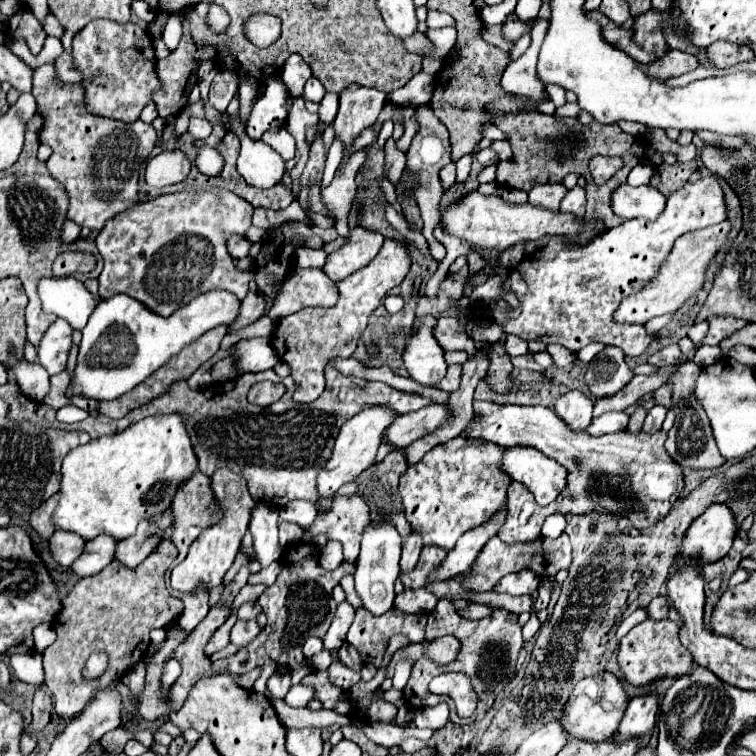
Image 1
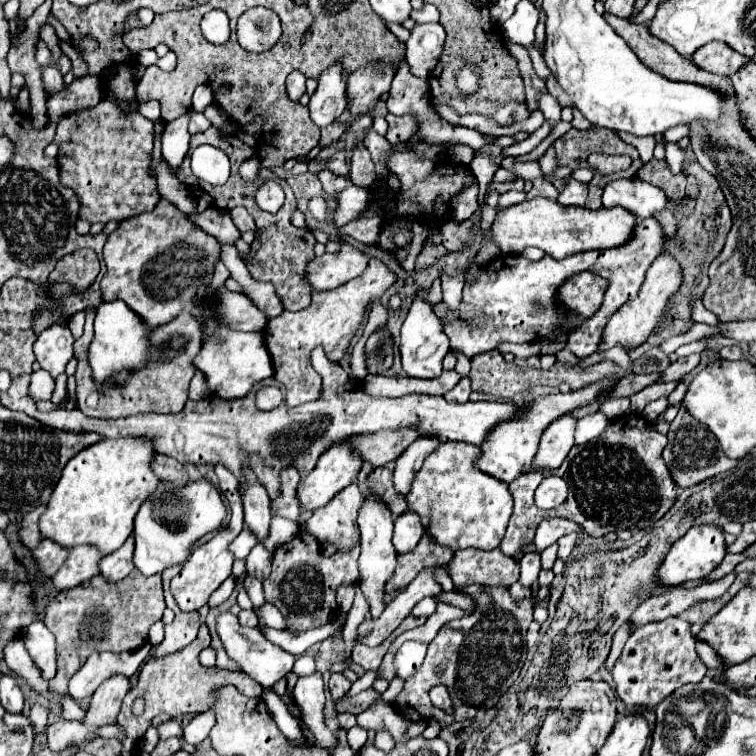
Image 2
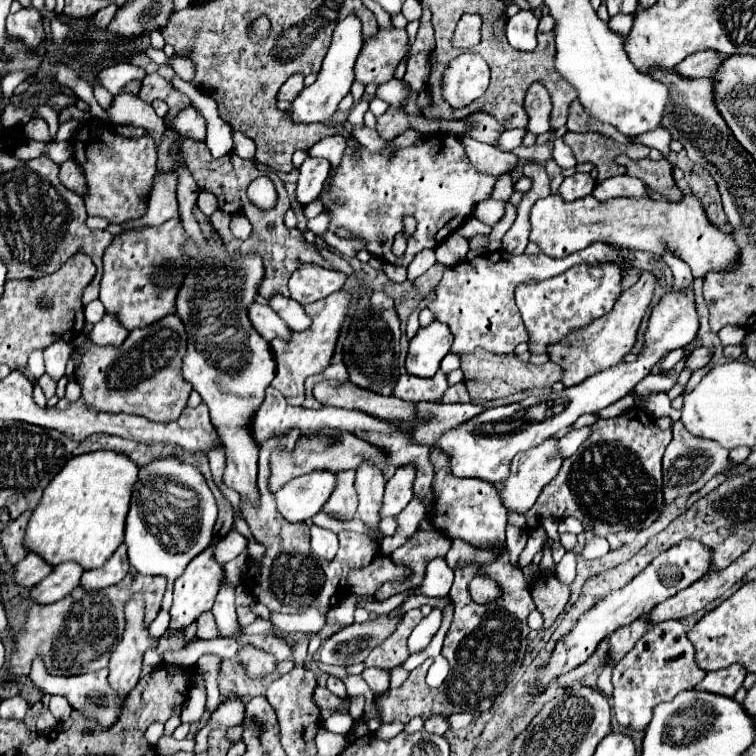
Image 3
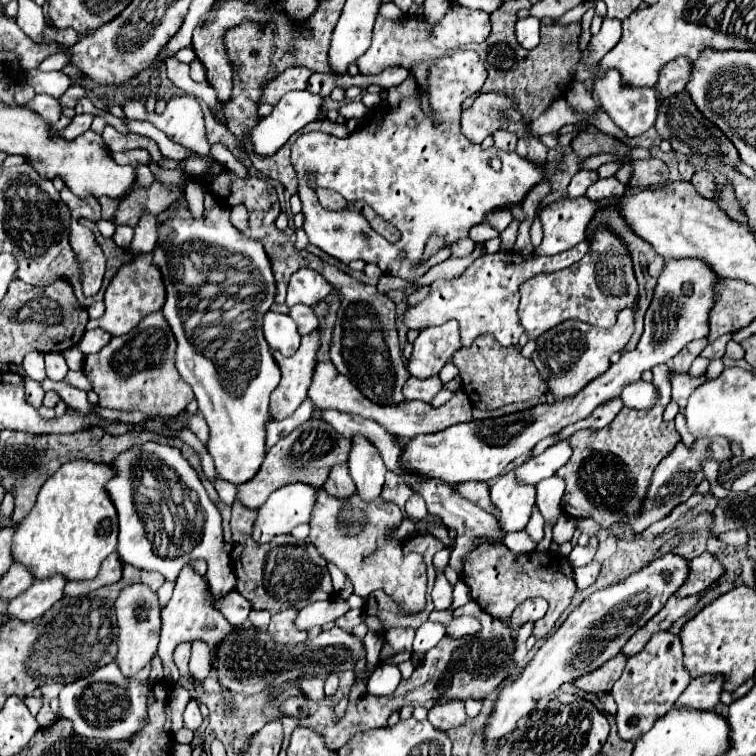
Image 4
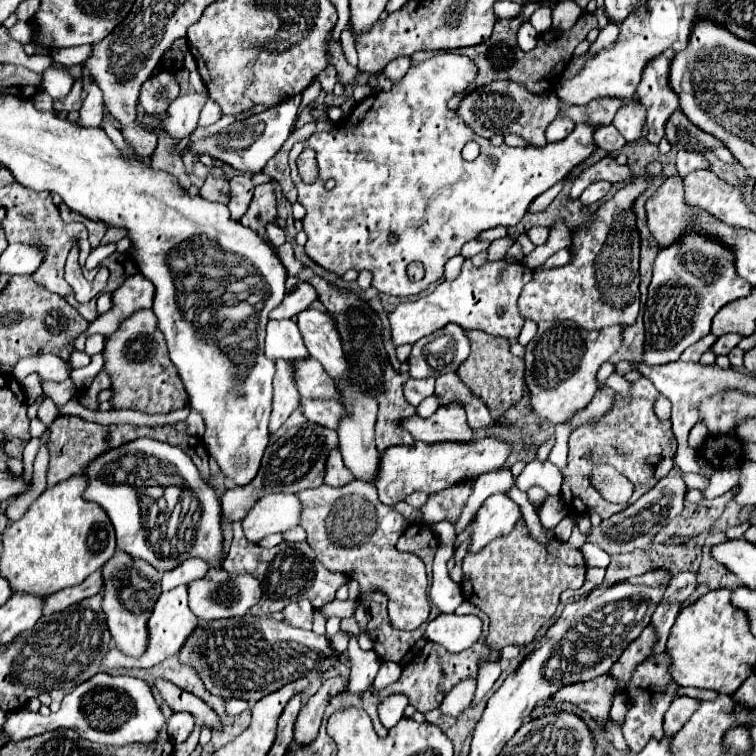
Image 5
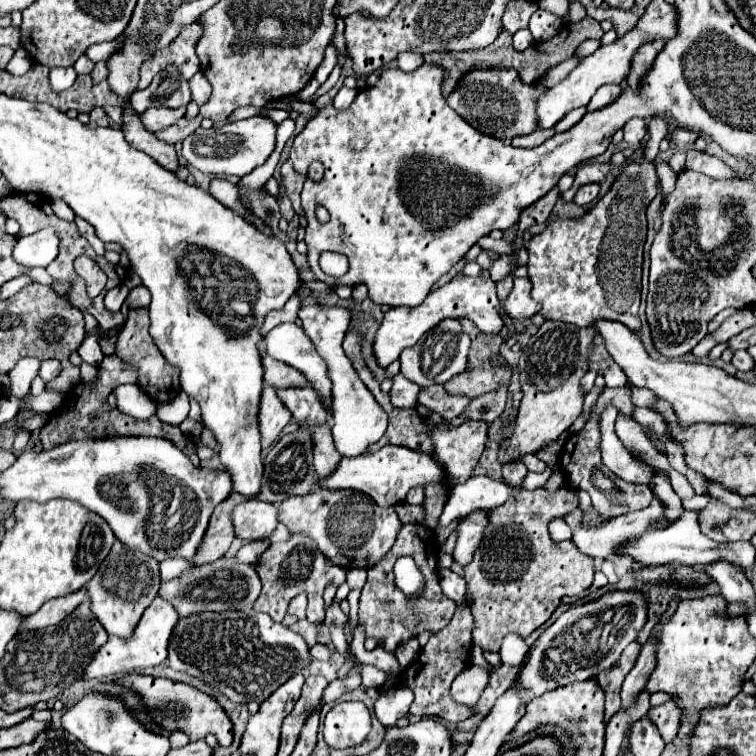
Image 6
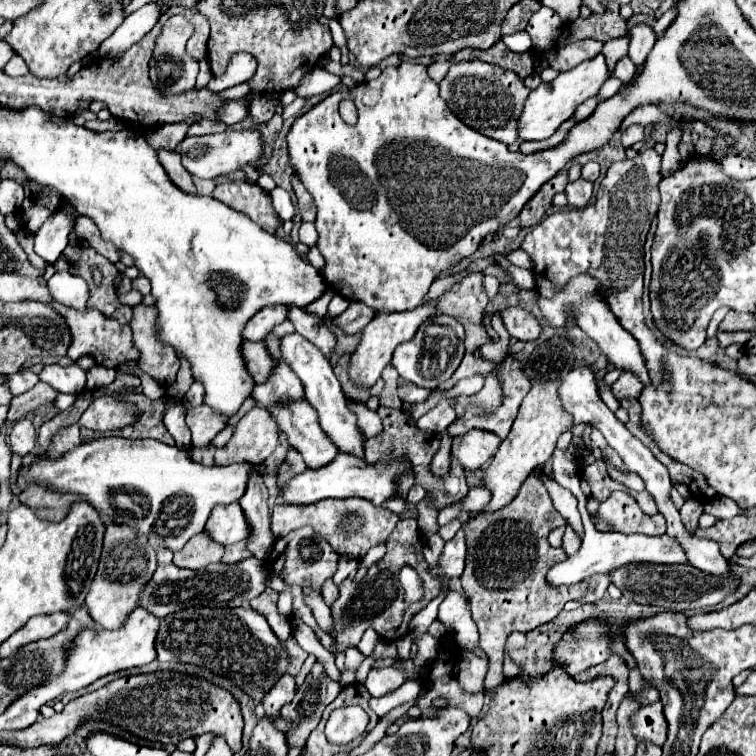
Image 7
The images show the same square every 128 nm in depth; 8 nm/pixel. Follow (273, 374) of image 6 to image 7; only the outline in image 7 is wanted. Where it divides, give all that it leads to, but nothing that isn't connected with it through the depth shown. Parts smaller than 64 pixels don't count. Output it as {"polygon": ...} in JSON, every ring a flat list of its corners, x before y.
{"polygon":[[244,340,244,360,256,384,262,384,264,380,268,380,270,372,274,372,276,368,276,358,268,352,266,344,262,342]]}

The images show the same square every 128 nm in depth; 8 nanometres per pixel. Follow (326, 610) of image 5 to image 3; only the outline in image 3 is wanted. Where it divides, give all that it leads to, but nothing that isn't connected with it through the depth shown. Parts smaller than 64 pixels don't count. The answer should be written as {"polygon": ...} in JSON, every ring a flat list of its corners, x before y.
{"polygon":[[314,608,300,612,300,614,270,612,270,622,280,632,318,632,324,628,324,620,326,620,326,616]]}

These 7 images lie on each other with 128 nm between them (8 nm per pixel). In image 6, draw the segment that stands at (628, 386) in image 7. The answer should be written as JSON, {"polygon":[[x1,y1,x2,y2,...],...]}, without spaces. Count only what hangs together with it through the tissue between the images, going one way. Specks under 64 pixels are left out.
{"polygon":[[632,388,632,402,636,406,644,406,644,408,654,408,658,402,658,396,654,392,648,390,640,390,640,388]]}

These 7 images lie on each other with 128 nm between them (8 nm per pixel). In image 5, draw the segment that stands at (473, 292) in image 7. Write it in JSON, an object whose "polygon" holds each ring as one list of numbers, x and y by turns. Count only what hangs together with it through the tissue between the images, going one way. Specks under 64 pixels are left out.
{"polygon":[[470,330,466,332,472,352,468,356,468,360,464,360,458,368,458,376,460,380,470,388,472,394,480,396,482,402,488,406,490,414,494,420,498,420,500,416,504,416,504,412,520,402,526,396,526,384,524,384,524,360,514,356,510,352,508,340,506,338,498,338,498,336,490,336,486,332,480,330]]}

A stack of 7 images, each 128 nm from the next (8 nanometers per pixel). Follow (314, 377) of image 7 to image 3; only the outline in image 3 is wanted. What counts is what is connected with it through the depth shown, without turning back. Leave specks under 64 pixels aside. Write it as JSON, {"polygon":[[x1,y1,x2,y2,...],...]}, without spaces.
{"polygon":[[254,302,252,306,248,306,248,318,252,318,252,328,256,328,256,332,268,342,276,336,288,338,288,326,276,316,270,306]]}

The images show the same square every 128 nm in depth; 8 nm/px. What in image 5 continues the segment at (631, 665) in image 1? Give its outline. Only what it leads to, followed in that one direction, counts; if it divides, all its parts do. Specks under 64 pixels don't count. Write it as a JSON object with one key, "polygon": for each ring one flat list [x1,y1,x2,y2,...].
{"polygon":[[666,650,656,656,646,658,640,666,636,666,636,672,632,672,632,680,624,686,624,690,628,692,630,706,628,706,628,714,624,718,624,724,622,724,626,744,630,746,632,752,640,752,652,736,660,738,664,734,664,730,662,730,664,712,668,710,668,706,676,698,678,688,680,686,676,682,672,682,672,678,670,678,670,656]]}

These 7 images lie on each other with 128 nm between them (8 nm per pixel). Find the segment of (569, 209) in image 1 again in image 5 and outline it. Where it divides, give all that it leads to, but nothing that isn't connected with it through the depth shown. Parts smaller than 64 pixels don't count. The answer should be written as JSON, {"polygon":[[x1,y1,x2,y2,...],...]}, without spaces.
{"polygon":[[606,156,602,158,600,162,588,166,576,180,574,180,574,186,572,186,572,192,570,192,570,198,580,198,580,194,584,192,586,186,590,186,592,182,598,182,598,180,608,180,608,182,630,182,632,180,632,170,628,164,624,166,618,166,616,160,612,156]]}

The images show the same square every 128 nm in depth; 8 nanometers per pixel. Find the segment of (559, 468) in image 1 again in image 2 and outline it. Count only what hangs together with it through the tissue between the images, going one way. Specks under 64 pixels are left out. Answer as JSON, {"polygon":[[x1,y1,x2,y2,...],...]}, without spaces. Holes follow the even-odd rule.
{"polygon":[[608,376,608,378,604,378,604,380,600,380,600,382,596,382,596,384,590,384,590,386,586,386,586,388,580,388,580,390,576,390,576,392,568,392,568,394,548,394,546,398,536,398,536,402,528,406,528,412,530,412,528,416,524,416,522,420,516,418,516,420,504,422,504,424,496,426,496,428,488,434,486,442,480,446,480,448,482,448,482,458,478,460,478,468,480,468,482,472,488,472,490,476,494,476,494,478,510,484,512,480,516,480,518,476,522,476,524,472,528,472,528,464,532,464,532,460,534,460,534,456,536,456,538,440,540,440,542,432,546,430,546,426,548,426,548,422,550,422,552,418,556,420,556,418,560,418,562,414,568,414,570,410,576,410,576,408,580,408,580,406,590,404,594,398,600,396,600,392,602,392,606,386,614,384,616,380,618,380,618,376],[546,476,542,478,540,486,536,488,534,500,538,508,556,508,566,500,568,494,568,484,562,476]]}

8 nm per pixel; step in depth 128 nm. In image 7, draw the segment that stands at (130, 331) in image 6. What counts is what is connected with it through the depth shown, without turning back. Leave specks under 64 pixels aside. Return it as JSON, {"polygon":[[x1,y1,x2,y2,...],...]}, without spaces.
{"polygon":[[132,306,132,340,134,348,140,352,138,366,144,374,152,376,158,384,168,388,176,380,176,372,180,368,180,358,172,348,164,348,154,336,154,320,156,308,154,306]]}

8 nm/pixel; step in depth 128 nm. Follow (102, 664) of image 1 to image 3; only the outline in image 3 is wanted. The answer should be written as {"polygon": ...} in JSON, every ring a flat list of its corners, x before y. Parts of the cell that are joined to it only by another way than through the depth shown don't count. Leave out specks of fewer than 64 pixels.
{"polygon":[[36,656,36,660,32,662,32,668,30,668,30,680,32,684,36,684,40,690,44,692,50,692,50,694,62,694,62,696,68,696,68,702,76,708,76,710,82,710,86,712,90,718,96,718,102,726,108,726,116,720,118,712,120,712,120,704,124,702,124,696,118,696,114,690,110,690,108,686,108,670,102,668,98,672,88,672,85,674,78,674,75,676,54,676,48,672,48,668,44,666,44,660,42,656]]}

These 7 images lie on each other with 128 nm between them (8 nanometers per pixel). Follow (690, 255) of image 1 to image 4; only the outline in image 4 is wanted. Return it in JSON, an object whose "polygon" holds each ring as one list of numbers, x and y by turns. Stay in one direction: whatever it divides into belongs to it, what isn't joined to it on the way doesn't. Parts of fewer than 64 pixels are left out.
{"polygon":[[636,306,624,308,624,312,618,314,616,324,606,330,592,324,584,324,580,320,566,320,556,328,544,332,544,336,536,340,538,348,532,356,532,362,536,364,540,376,548,380,554,398,560,400,564,396,572,396,580,392,590,380,594,380,604,370,608,370,610,356,620,352,628,344,634,332,634,314,636,314]]}

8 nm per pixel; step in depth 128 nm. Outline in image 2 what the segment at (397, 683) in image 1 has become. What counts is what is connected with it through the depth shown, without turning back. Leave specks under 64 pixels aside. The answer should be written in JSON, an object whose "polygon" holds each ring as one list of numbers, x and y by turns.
{"polygon":[[404,642,394,658,396,676,402,680,408,680,408,676,420,668,422,660,426,656,426,644,422,642]]}

